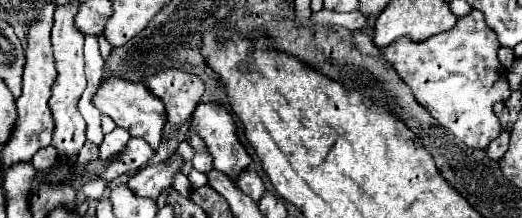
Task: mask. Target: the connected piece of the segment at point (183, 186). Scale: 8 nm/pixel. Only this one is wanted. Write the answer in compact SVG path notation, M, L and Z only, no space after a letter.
M178 173L172 182L172 188L178 191L184 197L190 199L190 193L192 191L190 181L188 177L182 173Z

